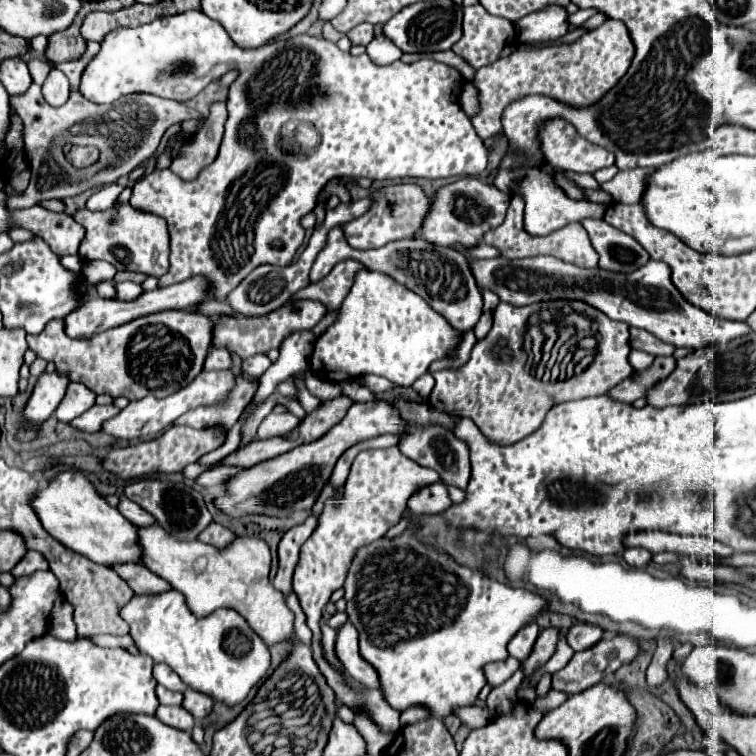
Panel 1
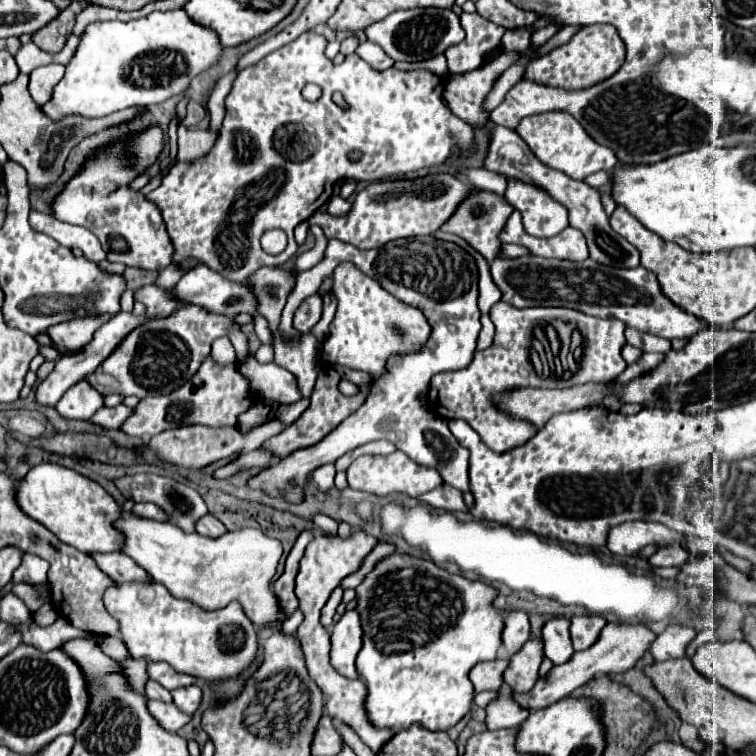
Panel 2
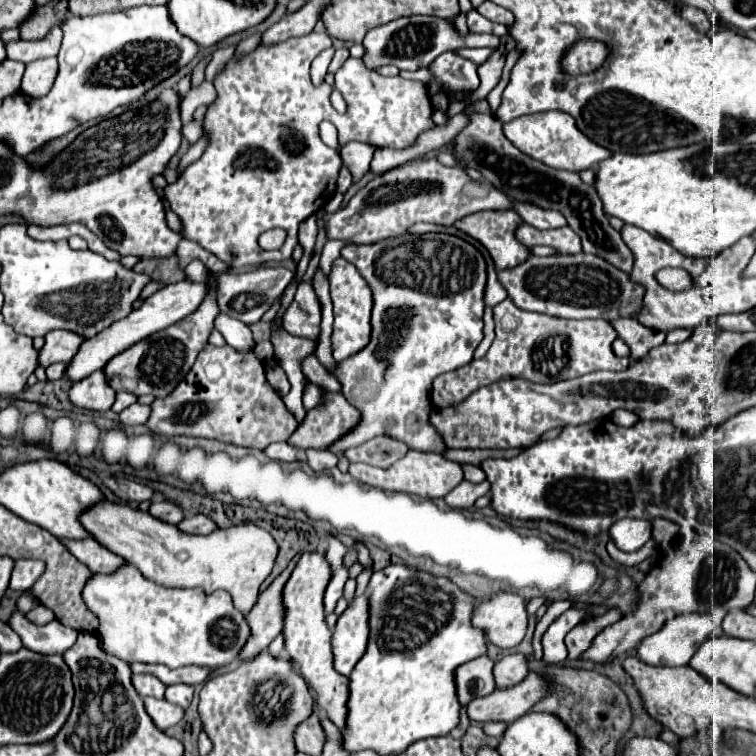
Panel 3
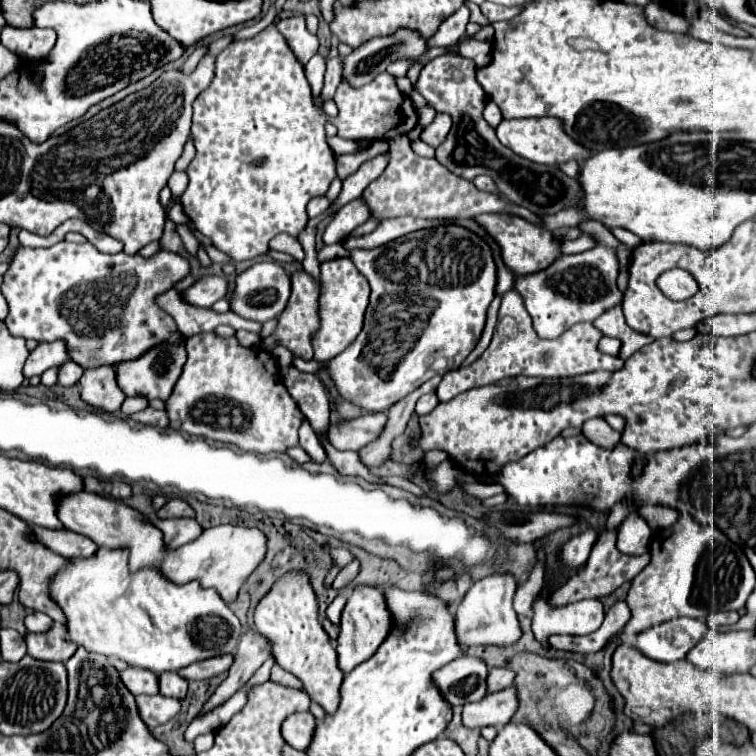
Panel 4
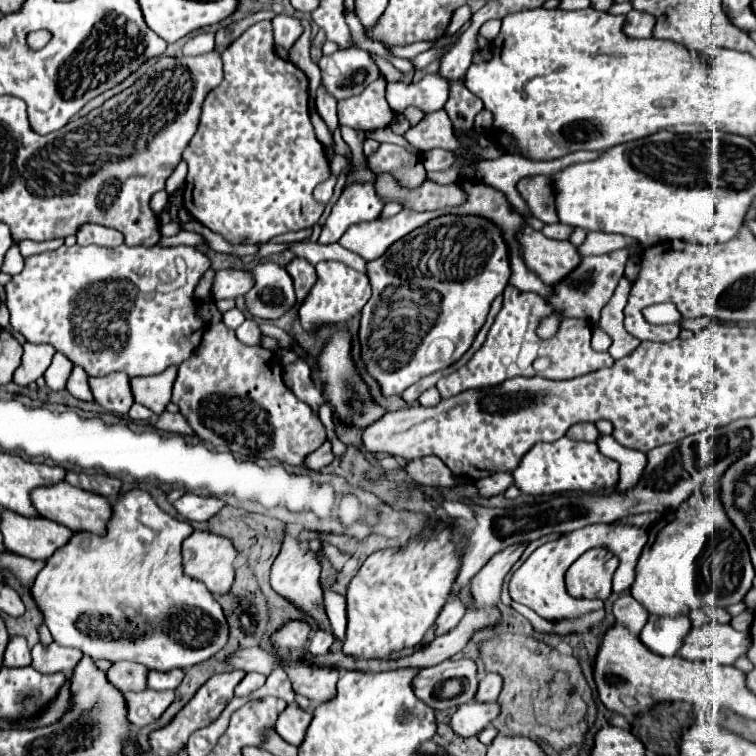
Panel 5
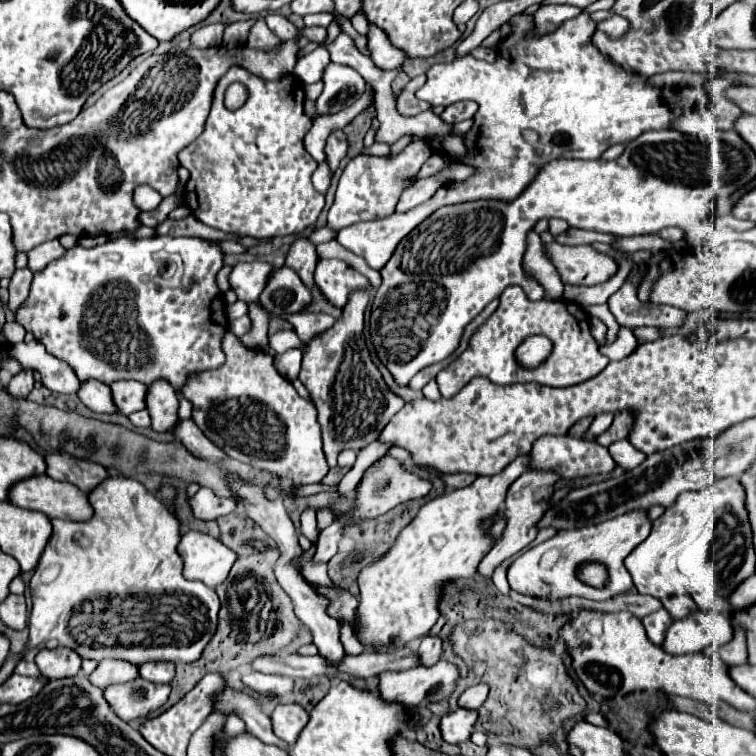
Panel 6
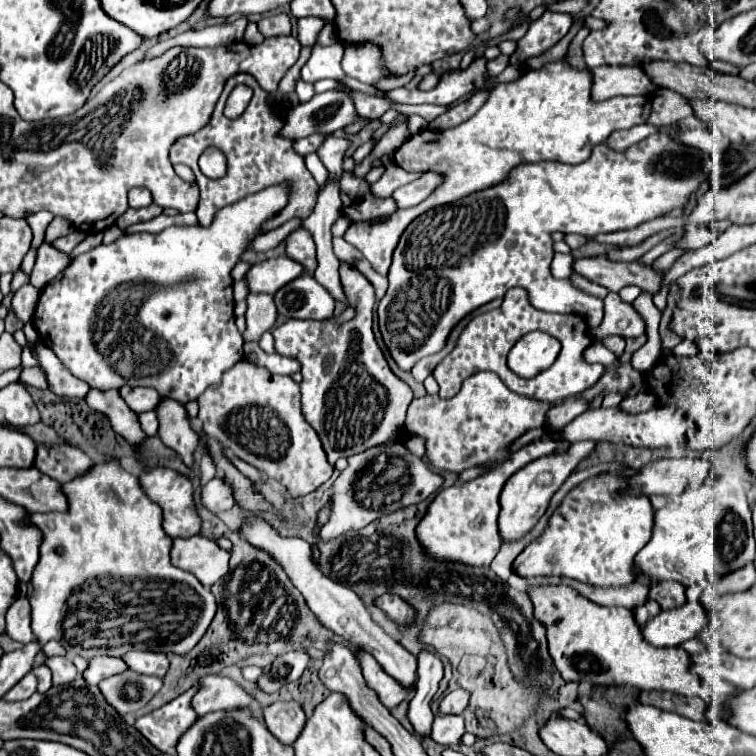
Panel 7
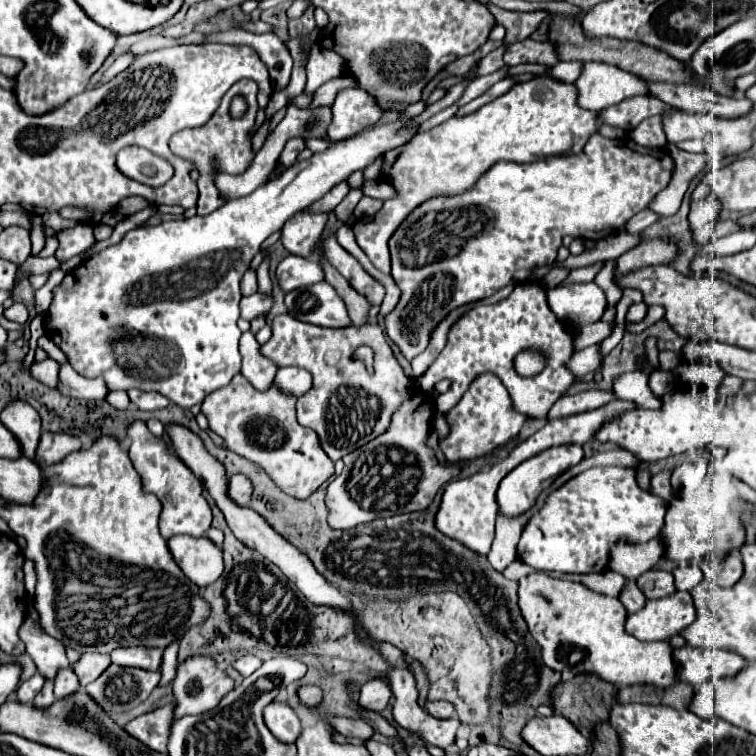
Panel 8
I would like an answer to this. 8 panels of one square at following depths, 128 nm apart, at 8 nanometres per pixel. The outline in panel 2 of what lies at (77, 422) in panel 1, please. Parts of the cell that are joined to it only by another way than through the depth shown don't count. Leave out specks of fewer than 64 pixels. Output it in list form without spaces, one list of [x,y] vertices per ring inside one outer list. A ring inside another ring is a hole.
[[[120,404],[116,408],[100,408],[90,420],[104,428],[120,428],[132,414],[134,414],[134,408]]]

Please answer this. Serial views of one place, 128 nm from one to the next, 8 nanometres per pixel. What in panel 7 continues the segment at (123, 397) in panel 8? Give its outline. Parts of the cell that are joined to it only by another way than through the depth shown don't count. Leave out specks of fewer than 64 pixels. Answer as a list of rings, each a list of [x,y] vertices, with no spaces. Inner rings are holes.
[[[90,390],[86,402],[92,410],[106,414],[112,422],[114,432],[124,436],[132,446],[140,446],[146,440],[146,434],[138,422],[138,414],[128,408],[118,390]],[[160,466],[146,468],[140,474],[140,486],[142,486],[144,494],[162,508],[164,532],[170,538],[188,538],[188,536],[196,536],[200,532],[202,520],[196,512],[196,504],[194,504],[194,496],[192,496],[194,488],[192,488],[192,482],[184,474],[178,474],[176,470],[160,468]]]

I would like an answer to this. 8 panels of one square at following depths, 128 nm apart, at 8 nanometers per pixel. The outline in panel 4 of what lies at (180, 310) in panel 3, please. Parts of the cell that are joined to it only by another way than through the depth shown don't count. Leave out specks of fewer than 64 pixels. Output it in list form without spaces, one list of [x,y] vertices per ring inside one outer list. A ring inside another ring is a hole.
[[[204,276],[184,292],[184,300],[194,306],[210,308],[214,302],[228,294],[228,282],[222,276]]]

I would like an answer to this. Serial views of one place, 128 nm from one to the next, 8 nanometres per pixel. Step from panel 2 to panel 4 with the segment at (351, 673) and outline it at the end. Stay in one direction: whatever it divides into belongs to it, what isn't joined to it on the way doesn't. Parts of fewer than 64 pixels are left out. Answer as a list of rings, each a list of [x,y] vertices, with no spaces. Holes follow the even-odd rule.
[[[356,586],[352,590],[352,596],[348,598],[344,610],[342,610],[342,622],[340,622],[340,634],[338,634],[338,666],[344,674],[356,668],[356,664],[362,664],[374,652],[378,646],[388,638],[392,630],[392,614],[386,606],[384,592],[374,586]]]

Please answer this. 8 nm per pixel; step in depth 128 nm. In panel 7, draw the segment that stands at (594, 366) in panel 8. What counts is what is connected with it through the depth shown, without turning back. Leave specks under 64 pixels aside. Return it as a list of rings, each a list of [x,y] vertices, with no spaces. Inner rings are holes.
[[[600,346],[600,348],[586,348],[584,350],[584,360],[588,362],[588,364],[602,364],[602,366],[608,366],[608,364],[612,364],[612,362],[616,362],[618,358],[608,350],[608,348],[604,348],[604,346]]]

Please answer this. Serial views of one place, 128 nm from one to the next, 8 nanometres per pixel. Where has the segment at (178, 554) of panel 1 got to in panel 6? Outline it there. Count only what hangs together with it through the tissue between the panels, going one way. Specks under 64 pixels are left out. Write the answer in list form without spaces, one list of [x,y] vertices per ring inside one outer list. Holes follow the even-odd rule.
[[[46,474],[30,476],[8,490],[8,502],[20,508],[38,510],[48,518],[88,520],[92,508],[82,490],[68,482],[58,482]],[[186,532],[178,544],[178,554],[184,560],[184,576],[200,580],[208,588],[222,584],[236,560],[230,548],[202,532]]]

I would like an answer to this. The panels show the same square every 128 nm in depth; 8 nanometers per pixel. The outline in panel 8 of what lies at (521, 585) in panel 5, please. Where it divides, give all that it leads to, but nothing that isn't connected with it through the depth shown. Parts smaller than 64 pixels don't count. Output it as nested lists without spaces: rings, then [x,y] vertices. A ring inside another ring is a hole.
[[[600,466],[586,470],[572,480],[568,480],[562,488],[550,492],[546,504],[530,518],[530,522],[522,530],[522,538],[518,542],[518,558],[540,572],[604,572],[608,570],[608,554],[612,542],[624,538],[626,542],[646,542],[648,538],[660,534],[664,526],[664,514],[668,510],[668,502],[644,492],[636,484],[636,470],[622,466]]]

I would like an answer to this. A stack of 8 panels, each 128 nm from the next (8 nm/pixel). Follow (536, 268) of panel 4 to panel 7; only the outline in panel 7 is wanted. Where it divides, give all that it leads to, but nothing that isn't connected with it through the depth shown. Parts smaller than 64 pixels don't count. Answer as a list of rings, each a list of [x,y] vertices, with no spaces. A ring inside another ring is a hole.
[[[606,256],[576,260],[574,270],[612,292],[620,292],[624,286],[638,286],[642,292],[654,296],[662,288],[664,280],[662,272],[642,264],[640,260],[612,262]]]

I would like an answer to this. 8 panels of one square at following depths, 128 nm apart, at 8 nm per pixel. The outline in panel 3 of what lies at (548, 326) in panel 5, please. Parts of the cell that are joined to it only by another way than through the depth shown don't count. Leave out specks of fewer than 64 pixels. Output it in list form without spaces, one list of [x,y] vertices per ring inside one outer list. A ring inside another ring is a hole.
[[[558,254],[558,256],[530,256],[528,262],[498,272],[500,284],[506,288],[508,298],[522,310],[538,312],[554,318],[632,318],[642,308],[644,288],[630,282],[622,270],[594,254]]]

